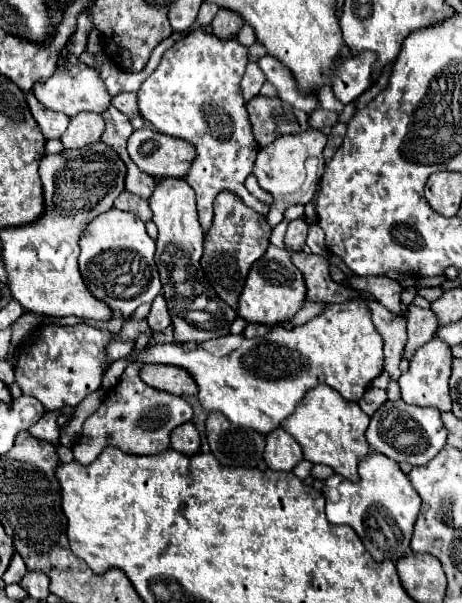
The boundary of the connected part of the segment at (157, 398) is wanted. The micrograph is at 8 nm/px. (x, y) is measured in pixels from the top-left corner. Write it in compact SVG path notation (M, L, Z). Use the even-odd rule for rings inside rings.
M139 361L129 363L129 367L123 371L119 383L107 391L101 407L91 417L85 419L81 437L79 437L77 445L73 445L73 453L79 463L83 463L83 465L93 463L107 445L115 445L121 451L135 453L135 455L161 453L161 451L169 449L171 431L175 427L191 421L191 417L193 417L191 405L177 395L171 395L171 393L145 385L143 379L139 377L141 367L143 365Z

